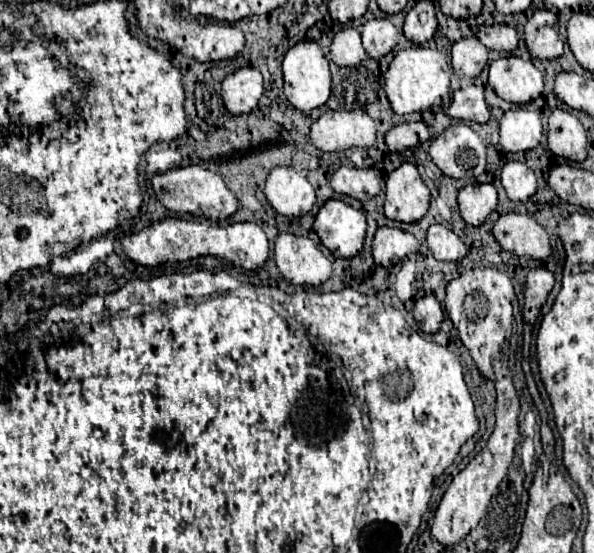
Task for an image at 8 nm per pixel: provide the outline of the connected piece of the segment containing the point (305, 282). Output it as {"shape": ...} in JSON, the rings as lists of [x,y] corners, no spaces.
{"shape":[[[280,234],[274,242],[274,262],[294,286],[318,286],[332,276],[330,260],[306,236]]]}

